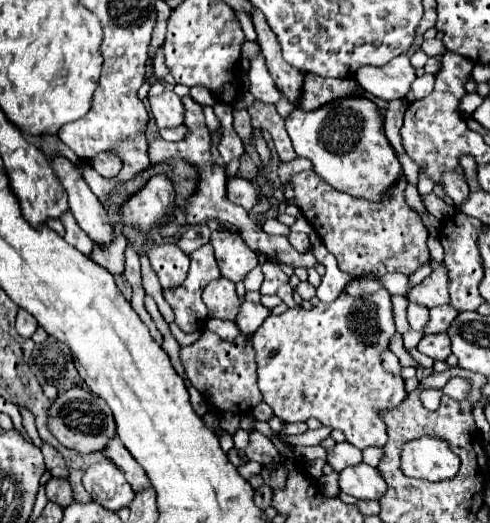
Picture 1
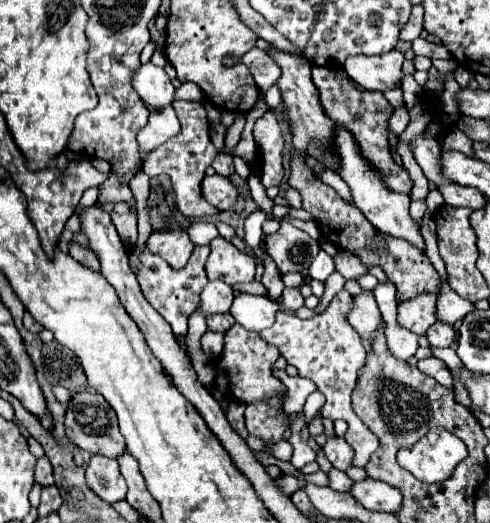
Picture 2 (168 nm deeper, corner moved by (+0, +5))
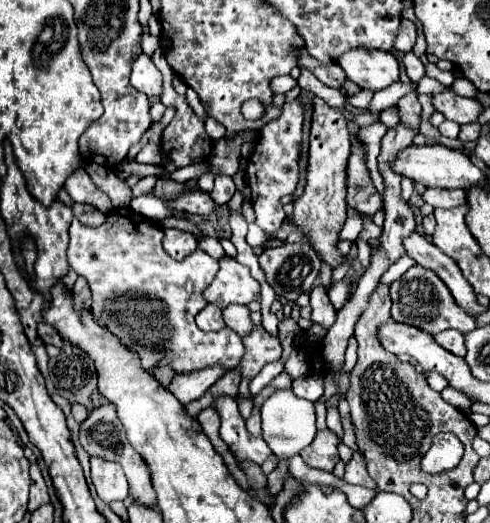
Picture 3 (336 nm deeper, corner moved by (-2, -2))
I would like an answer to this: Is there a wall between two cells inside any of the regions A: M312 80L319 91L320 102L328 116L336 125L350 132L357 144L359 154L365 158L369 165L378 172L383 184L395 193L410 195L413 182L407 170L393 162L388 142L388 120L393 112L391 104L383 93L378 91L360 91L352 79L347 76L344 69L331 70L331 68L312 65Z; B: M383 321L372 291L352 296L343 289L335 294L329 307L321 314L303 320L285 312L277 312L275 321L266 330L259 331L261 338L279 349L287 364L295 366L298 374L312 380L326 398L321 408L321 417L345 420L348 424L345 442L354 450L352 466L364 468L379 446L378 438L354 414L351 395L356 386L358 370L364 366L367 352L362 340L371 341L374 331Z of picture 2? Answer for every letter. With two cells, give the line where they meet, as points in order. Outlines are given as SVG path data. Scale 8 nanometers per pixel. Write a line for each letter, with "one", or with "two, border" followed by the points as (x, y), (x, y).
A: one
B: two, border (352, 296), (351, 309), (346, 316), (362, 339)

